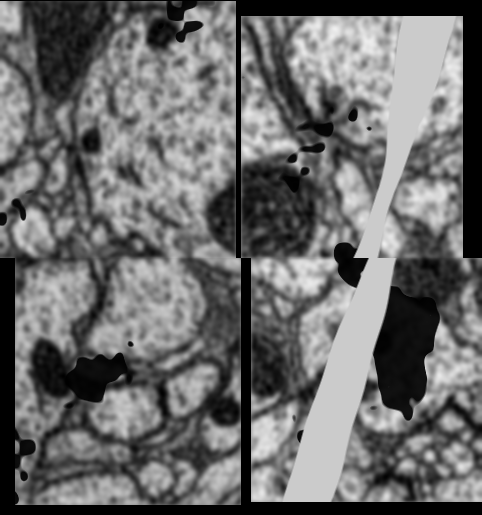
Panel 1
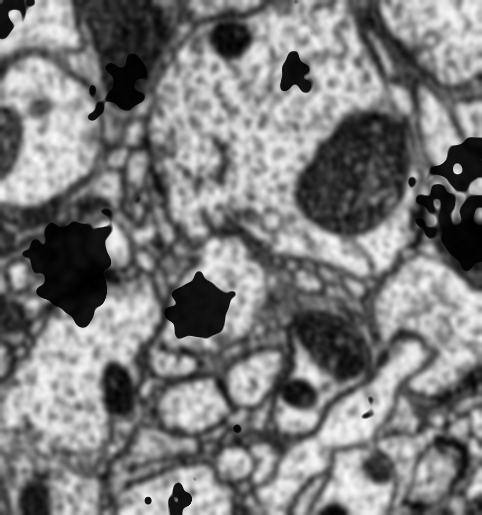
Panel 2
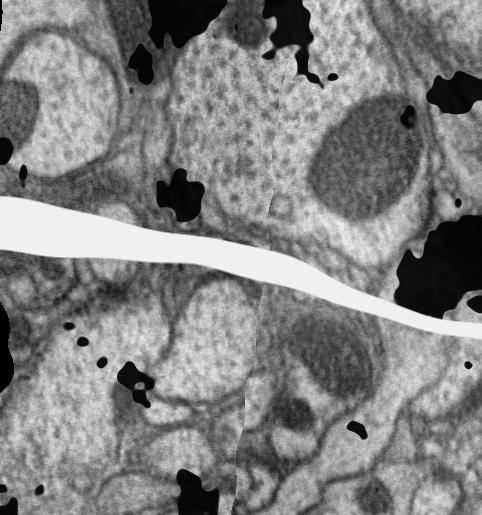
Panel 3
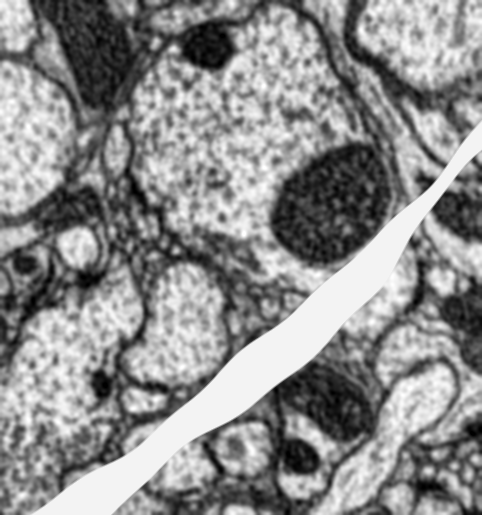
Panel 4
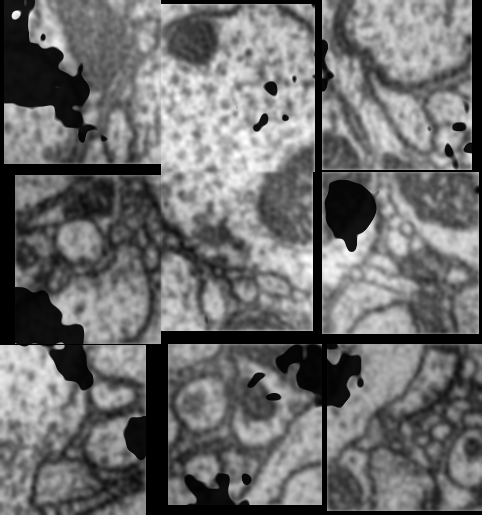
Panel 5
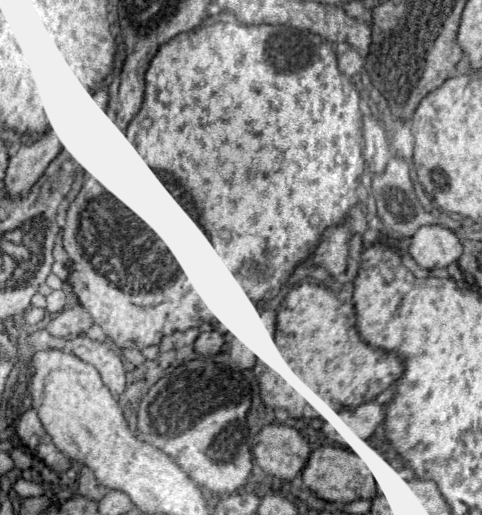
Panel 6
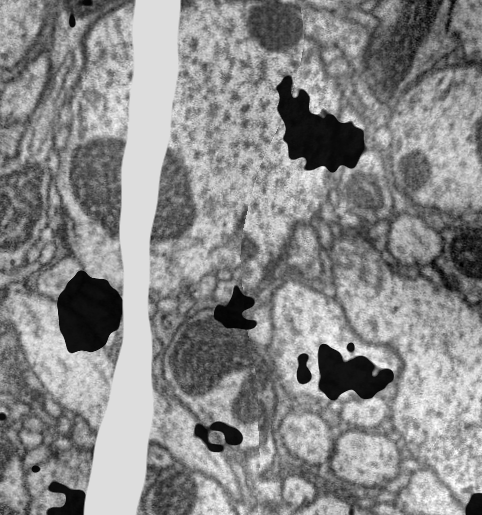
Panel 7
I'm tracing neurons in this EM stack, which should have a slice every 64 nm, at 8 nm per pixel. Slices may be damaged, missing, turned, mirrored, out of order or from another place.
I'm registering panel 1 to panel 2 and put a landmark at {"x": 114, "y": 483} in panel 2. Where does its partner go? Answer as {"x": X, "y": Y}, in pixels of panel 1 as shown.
{"x": 43, "y": 457}

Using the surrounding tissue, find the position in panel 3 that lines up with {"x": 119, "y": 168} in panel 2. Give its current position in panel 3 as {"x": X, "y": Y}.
{"x": 135, "y": 154}

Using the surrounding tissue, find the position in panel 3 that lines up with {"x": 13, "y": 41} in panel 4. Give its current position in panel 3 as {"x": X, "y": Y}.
{"x": 61, "y": 14}

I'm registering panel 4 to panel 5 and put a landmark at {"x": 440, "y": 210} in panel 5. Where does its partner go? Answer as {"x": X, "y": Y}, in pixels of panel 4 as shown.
{"x": 475, "y": 242}

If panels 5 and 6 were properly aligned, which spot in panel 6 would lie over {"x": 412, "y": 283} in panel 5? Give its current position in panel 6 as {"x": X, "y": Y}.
{"x": 41, "y": 339}

